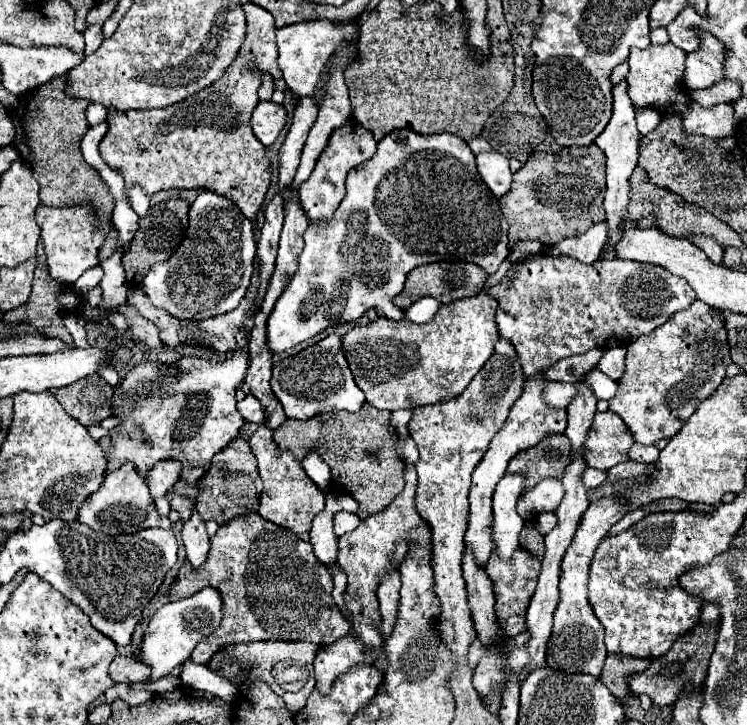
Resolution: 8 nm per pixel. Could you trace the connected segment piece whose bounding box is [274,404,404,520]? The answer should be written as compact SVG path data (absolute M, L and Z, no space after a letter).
M364 404L362 412L350 414L350 412L328 412L326 416L314 416L314 420L286 420L280 428L274 430L274 442L280 450L288 450L294 454L296 460L304 460L310 450L316 450L318 456L330 466L332 472L332 488L340 494L348 494L358 502L358 518L364 520L370 514L376 514L384 510L404 488L404 462L396 454L396 442L398 434L394 428L390 428L388 420L390 412L380 412L378 408L372 408L370 404Z

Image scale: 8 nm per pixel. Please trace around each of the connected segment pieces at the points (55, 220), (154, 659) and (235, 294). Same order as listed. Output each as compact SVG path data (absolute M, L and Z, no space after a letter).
M74 204L74 206L62 206L62 208L40 206L36 210L36 220L38 220L38 226L42 228L42 240L44 240L48 270L52 278L72 284L88 268L94 268L100 264L98 252L112 224L108 222L106 226L102 226L98 220L98 212L92 204L84 204L84 206Z
M212 586L196 592L194 596L168 602L162 608L158 608L140 644L140 658L146 664L150 664L152 680L166 676L172 668L182 664L192 654L196 644L220 626L220 620L222 620L222 598L220 592Z
M200 190L196 200L190 204L190 214L188 214L188 228L186 228L186 240L178 246L174 256L170 256L164 264L152 266L144 280L142 280L142 290L150 298L150 302L156 308L164 308L176 318L184 320L200 320L200 318L214 318L220 314L226 314L234 310L240 300L244 298L252 270L254 270L254 256L256 256L256 240L254 240L254 230L252 222L238 210L238 206L228 200L226 196L212 192L212 190Z

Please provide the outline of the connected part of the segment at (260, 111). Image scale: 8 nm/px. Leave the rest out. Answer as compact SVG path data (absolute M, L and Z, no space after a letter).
M258 102L258 106L252 112L252 120L250 120L254 136L264 146L270 146L278 138L284 124L286 124L284 106L274 104L274 102Z

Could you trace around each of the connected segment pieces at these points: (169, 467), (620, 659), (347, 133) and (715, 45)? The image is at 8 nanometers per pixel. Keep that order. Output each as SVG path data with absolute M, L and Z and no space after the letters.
M166 458L166 460L160 460L148 474L146 478L146 484L152 492L154 498L160 498L160 496L166 496L172 486L176 484L176 480L180 478L182 474L182 462L176 460L176 458Z
M608 654L600 680L602 680L602 684L606 684L610 688L610 692L618 700L624 700L626 694L630 692L626 678L634 672L646 670L648 666L650 666L650 660L642 660L642 658L638 660L634 656L622 656L622 654Z
M348 120L342 128L334 130L330 140L328 140L328 146L324 148L324 152L320 154L318 162L316 162L316 168L312 170L310 178L300 184L298 192L300 192L300 200L302 200L302 208L306 212L306 216L314 222L314 220L330 220L330 216L334 214L334 208L338 208L338 204L342 202L344 198L344 182L346 182L346 174L370 160L376 152L376 140L374 136L370 136L370 132L366 132L366 128L358 126L356 120Z
M694 28L694 32L700 38L700 46L696 52L692 52L692 56L686 58L686 70L684 70L684 84L690 90L714 86L716 82L726 78L724 42L720 42L716 36L708 32L700 32L698 28Z

